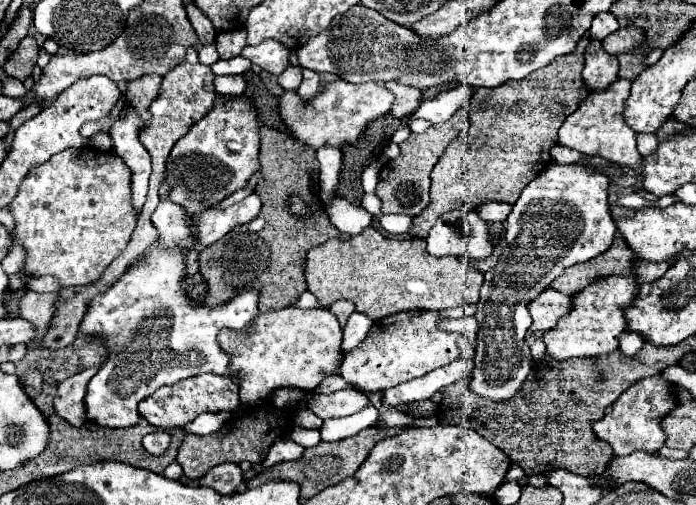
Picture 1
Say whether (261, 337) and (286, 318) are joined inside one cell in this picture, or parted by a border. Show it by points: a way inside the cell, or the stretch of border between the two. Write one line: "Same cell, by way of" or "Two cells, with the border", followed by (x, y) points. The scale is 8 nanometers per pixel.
Same cell, by way of (272, 328)

